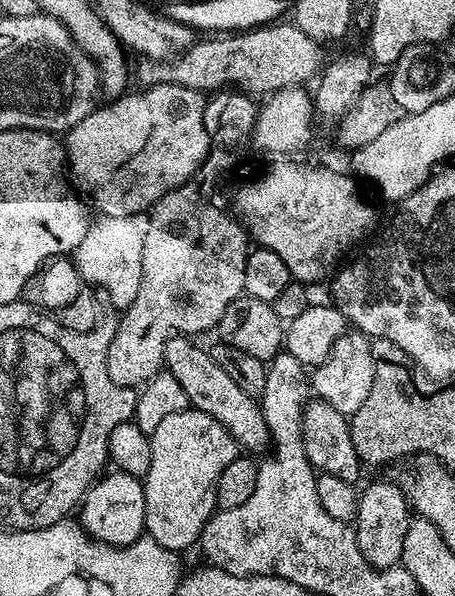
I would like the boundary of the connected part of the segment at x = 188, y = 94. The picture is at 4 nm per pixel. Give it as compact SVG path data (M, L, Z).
M154 83L147 86L141 95L128 95L117 98L117 103L112 103L109 107L104 105L97 106L86 117L82 117L82 121L78 121L78 125L68 128L66 132L66 157L68 163L72 165L73 171L82 182L86 183L92 193L92 199L99 208L100 215L109 215L110 217L140 217L145 214L152 206L154 206L166 193L170 193L176 187L180 187L183 183L189 182L193 178L192 175L207 160L210 150L210 127L204 124L204 111L206 115L206 98L205 92L196 91L192 87L183 87L177 83Z

